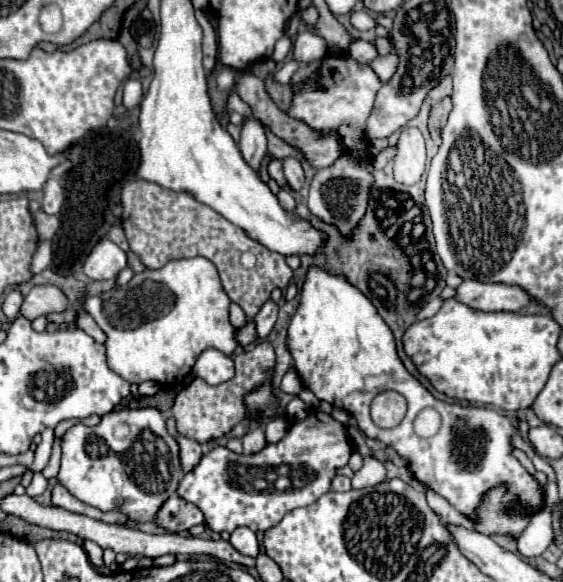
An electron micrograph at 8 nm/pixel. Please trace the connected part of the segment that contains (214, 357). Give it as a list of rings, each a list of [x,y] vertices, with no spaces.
[[[207,349],[199,355],[193,373],[209,385],[219,385],[233,379],[233,359],[217,349]]]

